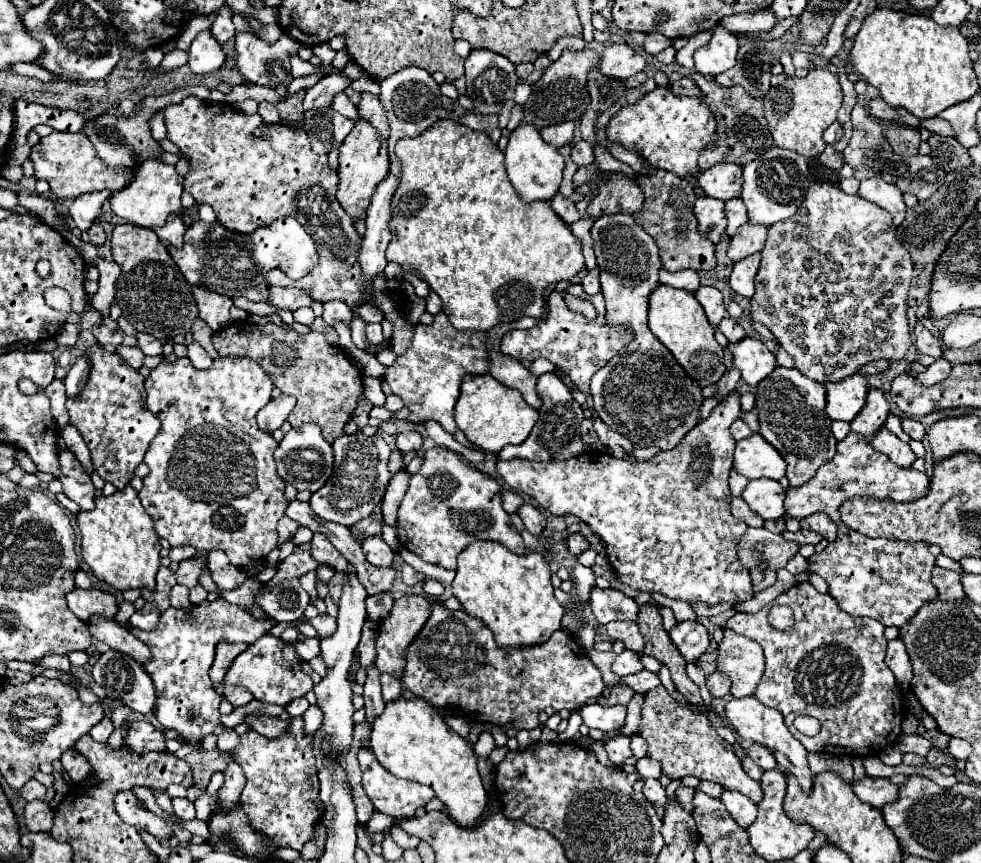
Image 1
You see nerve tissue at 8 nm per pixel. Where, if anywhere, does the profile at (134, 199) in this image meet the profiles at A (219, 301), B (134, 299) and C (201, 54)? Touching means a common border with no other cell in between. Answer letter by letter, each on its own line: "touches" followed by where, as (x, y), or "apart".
A: apart
B: touches (137, 225)
C: apart

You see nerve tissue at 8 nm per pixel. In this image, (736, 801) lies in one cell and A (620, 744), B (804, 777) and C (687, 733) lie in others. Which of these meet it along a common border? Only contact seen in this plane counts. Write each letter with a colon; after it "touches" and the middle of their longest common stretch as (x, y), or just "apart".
A: apart
B: apart
C: touches (743, 794)

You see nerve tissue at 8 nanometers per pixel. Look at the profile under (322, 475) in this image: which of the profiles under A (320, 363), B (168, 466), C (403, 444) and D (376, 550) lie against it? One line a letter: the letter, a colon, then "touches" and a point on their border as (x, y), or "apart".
A: touches (318, 427)
B: touches (275, 465)
C: apart
D: apart

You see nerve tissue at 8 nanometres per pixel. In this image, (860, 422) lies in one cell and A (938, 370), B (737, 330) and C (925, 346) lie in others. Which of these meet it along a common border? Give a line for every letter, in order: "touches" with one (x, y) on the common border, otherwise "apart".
A: apart
B: apart
C: apart

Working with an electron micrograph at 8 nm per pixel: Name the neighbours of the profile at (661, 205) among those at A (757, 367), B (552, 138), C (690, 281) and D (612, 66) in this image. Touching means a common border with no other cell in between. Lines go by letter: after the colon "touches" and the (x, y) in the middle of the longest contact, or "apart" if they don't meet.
A: apart
B: apart
C: touches (679, 270)
D: apart

